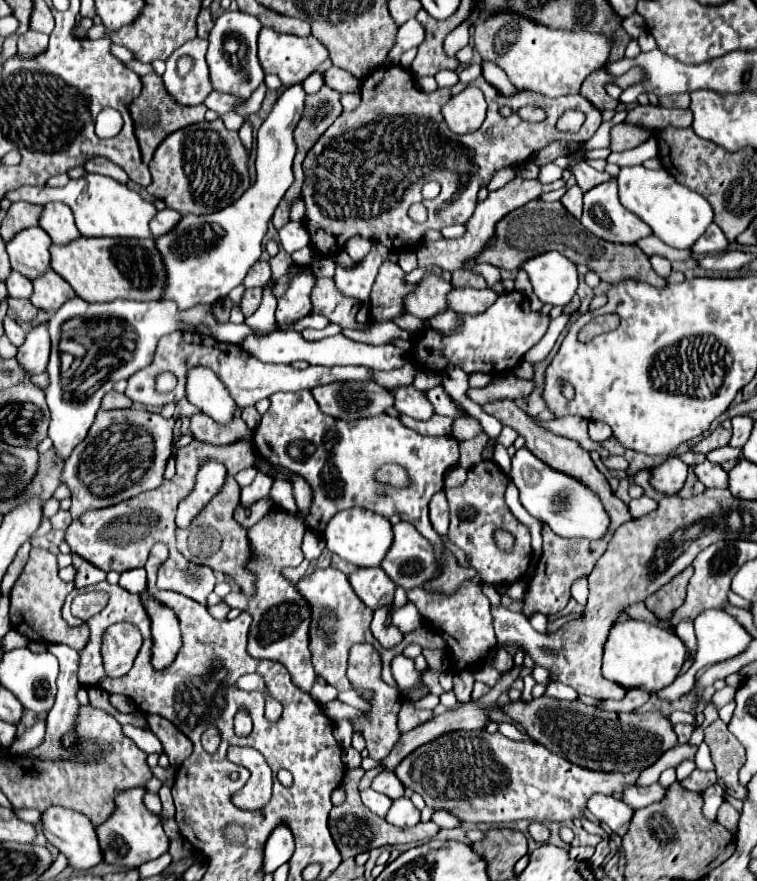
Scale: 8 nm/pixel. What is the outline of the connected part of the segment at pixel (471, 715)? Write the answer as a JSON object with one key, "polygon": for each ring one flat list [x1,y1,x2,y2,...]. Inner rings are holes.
{"polygon":[[465,703,459,709,437,715,431,721,419,725,417,729,403,733,401,741,393,747,393,753,383,759,385,769,393,771,397,763,401,763,409,753,413,753,413,749,417,749,429,741,435,741,437,737,441,737,445,733,459,731,459,729,483,729,485,721,487,721,485,711,487,709,481,709,475,703]]}

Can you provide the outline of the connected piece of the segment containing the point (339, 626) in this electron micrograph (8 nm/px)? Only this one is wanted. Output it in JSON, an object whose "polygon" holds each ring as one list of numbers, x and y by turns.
{"polygon":[[317,569,315,573,303,577,297,583,299,593,309,601,311,605,311,613,313,613,313,623,311,623,311,633,309,633,309,649,313,655,313,667,315,673,319,677,323,677,329,685,337,687,339,691,347,691,351,689,351,681,347,679,345,671,347,671,347,657,349,657,349,649,355,643,371,643,379,653,381,653,381,661,383,661,383,675,381,679,387,681,389,685,395,685,395,679,391,675,391,661,393,657,397,657,407,645,417,643,423,649,445,649,445,641,439,634,422,626,418,630,409,633,403,637,403,641,393,647,393,649,383,649,377,639,371,635,369,623,373,617,373,611,363,605,363,601,359,601,359,597,355,595,355,591,349,585,349,579,345,573,337,571,337,569]]}

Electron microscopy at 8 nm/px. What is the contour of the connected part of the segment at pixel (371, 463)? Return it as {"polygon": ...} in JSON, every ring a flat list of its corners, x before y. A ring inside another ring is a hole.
{"polygon":[[311,391,273,393,269,401,271,407,255,429,257,451,265,453,265,441,269,459,295,471,309,483,313,491,309,513,305,518,299,512,296,514,307,529,323,533,329,519,341,509,349,507,369,507,383,517,391,517,397,513,405,515,405,519,413,523,417,531,435,545,437,561,441,559,443,541,431,527,427,505,431,497,443,487,445,471,459,459,459,441,455,437,427,437,405,427,397,417,389,415,377,415,349,423,333,419,321,413],[385,463,401,465,409,475,409,485,403,489,381,485,375,473]]}

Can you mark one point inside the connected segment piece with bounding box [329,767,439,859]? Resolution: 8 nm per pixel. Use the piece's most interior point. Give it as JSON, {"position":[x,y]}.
{"position":[354,828]}

